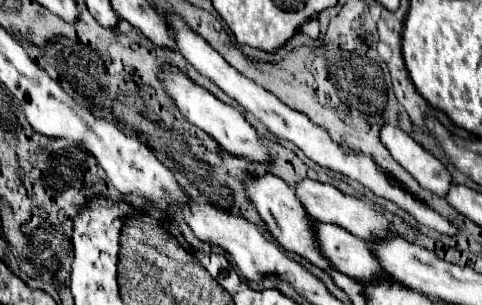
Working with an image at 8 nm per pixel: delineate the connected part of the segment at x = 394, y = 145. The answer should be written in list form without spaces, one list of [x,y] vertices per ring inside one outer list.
[[[382,126],[380,140],[392,154],[392,158],[410,172],[418,184],[430,190],[436,196],[444,196],[450,188],[452,180],[448,170],[440,160],[436,160],[428,150],[424,150],[416,140],[412,140],[406,132],[394,126]]]

